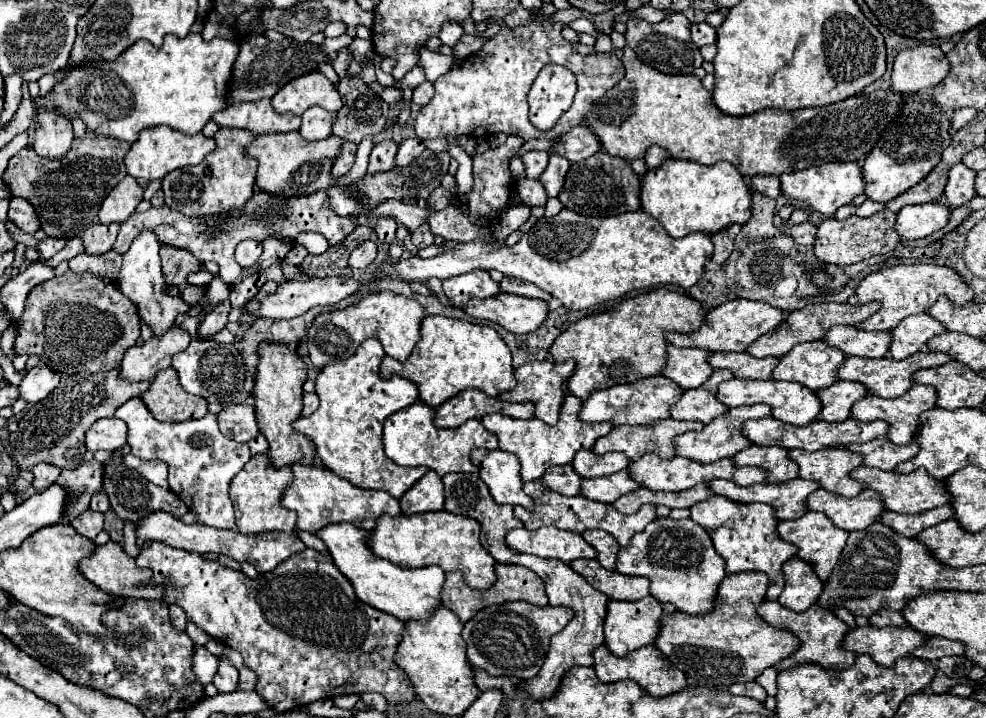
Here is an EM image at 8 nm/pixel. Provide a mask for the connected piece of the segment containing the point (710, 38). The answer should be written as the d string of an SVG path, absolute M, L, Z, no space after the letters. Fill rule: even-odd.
M694 23L694 25L690 27L690 31L692 31L692 41L694 41L698 47L716 43L716 29L712 29L712 27L706 25L706 23Z

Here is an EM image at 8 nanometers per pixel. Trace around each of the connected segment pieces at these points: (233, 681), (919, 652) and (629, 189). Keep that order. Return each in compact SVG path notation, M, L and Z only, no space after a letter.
M220 657L220 663L218 663L218 673L214 675L214 681L216 689L220 693L230 693L238 687L238 669L226 659L226 657Z
M930 637L930 641L926 641L922 647L916 647L912 651L912 655L926 661L942 659L946 655L964 655L964 653L966 653L966 647L960 641L952 641L946 637Z
M598 151L592 157L574 163L566 175L564 189L560 191L558 199L564 205L564 209L576 211L580 215L620 215L628 211L638 211L640 209L640 177L632 171L630 163L612 157L606 151Z

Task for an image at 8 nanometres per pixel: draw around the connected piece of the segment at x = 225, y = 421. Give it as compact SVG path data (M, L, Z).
M246 403L230 405L230 407L222 409L218 413L218 421L220 421L220 431L226 437L240 441L240 443L248 443L250 439L254 439L260 433L254 407L246 405Z

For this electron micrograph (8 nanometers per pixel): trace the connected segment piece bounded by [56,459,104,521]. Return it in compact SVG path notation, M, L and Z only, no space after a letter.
M92 459L84 465L80 465L74 471L64 469L60 473L60 477L56 479L58 485L64 485L68 489L68 493L72 493L72 501L68 501L68 515L64 517L66 521L70 521L72 517L76 517L78 513L88 509L90 497L102 489L104 483L104 463Z

